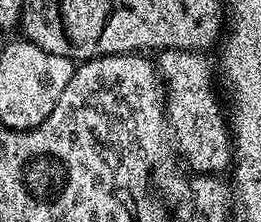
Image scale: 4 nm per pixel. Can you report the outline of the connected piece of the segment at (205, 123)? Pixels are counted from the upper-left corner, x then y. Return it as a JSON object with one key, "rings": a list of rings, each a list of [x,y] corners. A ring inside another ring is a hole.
{"rings":[[[165,48],[158,53],[157,67],[167,93],[169,132],[182,163],[195,174],[223,174],[233,164],[233,137],[217,87],[217,64],[207,55],[206,51]]]}

